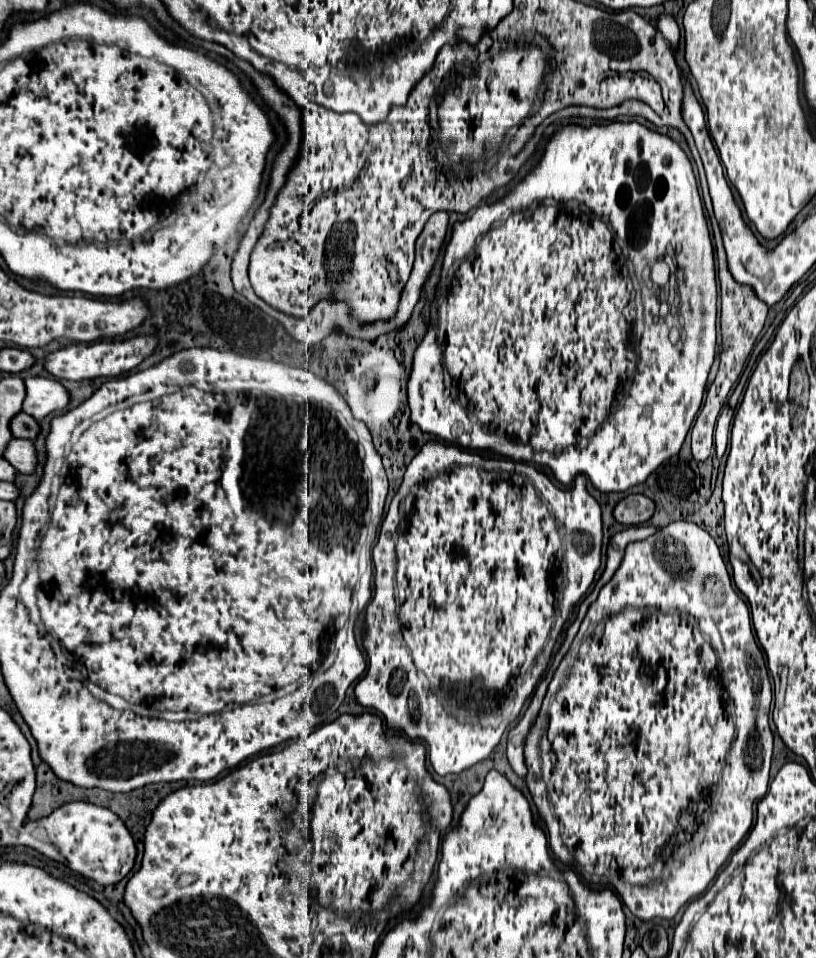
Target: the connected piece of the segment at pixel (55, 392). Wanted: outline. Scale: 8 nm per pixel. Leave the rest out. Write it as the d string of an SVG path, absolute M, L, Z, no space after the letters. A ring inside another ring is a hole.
M25 378L27 398L23 402L23 412L43 420L45 416L65 410L71 402L67 388L55 378Z

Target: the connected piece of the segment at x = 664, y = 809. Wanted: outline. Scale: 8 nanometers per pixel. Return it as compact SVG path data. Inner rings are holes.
M673 522L673 524L665 526L665 528L661 528L655 536L649 536L647 540L633 542L633 544L627 546L623 564L619 566L615 576L609 580L609 584L605 584L601 588L599 598L589 606L587 616L583 620L583 626L580 627L571 648L554 673L542 701L541 709L529 732L527 746L525 746L525 760L527 760L527 768L529 768L529 774L527 774L525 780L527 780L529 792L533 796L533 802L535 802L537 810L539 810L541 818L545 820L547 834L549 834L549 844L551 844L551 850L555 852L555 856L559 856L559 860L563 860L567 864L573 864L573 856L575 856L577 864L581 866L581 870L585 874L597 874L597 876L603 876L603 878L627 880L631 884L631 892L623 892L625 894L625 906L641 920L651 920L655 916L671 920L679 912L681 906L685 906L689 900L701 896L709 888L713 878L717 876L719 868L727 862L731 852L741 844L741 840L751 830L755 802L761 796L765 796L765 792L768 790L771 754L773 754L774 746L774 735L771 734L771 728L769 728L769 709L773 700L772 683L763 659L763 651L757 646L755 636L753 636L749 608L737 596L737 592L733 590L727 568L725 568L725 562L721 558L721 552L717 548L715 540L695 524ZM643 608L659 608L663 612L643 612ZM679 612L689 612L699 624L695 624L695 620L691 620L691 616L679 616ZM719 772L723 772L721 774L721 796L719 796L719 792L703 792L703 796L701 796L703 788L711 788L713 784L719 782ZM703 832L705 832L705 836L703 836L703 840L699 844L695 844L695 852L689 852L691 848L683 848L683 846L693 846L693 840L697 840ZM667 844L671 848L671 858L679 850L687 852L687 856L683 856L683 860L679 860L679 864L675 864L669 870L669 874L665 874L667 854L669 854L669 852L665 852Z

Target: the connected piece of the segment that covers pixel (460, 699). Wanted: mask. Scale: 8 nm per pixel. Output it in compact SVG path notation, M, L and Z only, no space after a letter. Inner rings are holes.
M429 440L407 466L403 484L381 522L379 540L373 548L373 564L375 564L373 598L365 608L365 626L363 626L363 648L367 652L369 664L365 676L355 686L355 700L363 708L375 708L385 718L389 730L401 732L411 740L425 742L431 752L427 754L427 760L431 762L433 770L439 776L459 774L491 756L495 746L501 742L501 736L507 730L507 726L520 715L526 700L531 693L533 694L553 656L557 636L560 636L564 625L570 619L575 605L587 594L589 586L595 580L595 572L601 566L601 550L603 550L601 506L589 494L587 478L577 476L571 488L561 488L545 472L537 470L533 464L511 460L511 468L509 464L508 466L505 464L505 460L507 458L501 458L497 462L491 460L487 462L487 458L483 458L481 454L473 454L455 444ZM561 580L567 582L561 588L563 598L559 600L555 614L555 600L557 600L555 590L559 588Z

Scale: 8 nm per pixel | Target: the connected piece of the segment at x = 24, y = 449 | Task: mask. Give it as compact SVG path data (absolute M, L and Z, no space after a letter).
M11 440L5 450L5 460L9 460L19 472L33 474L37 468L37 452L31 440Z

